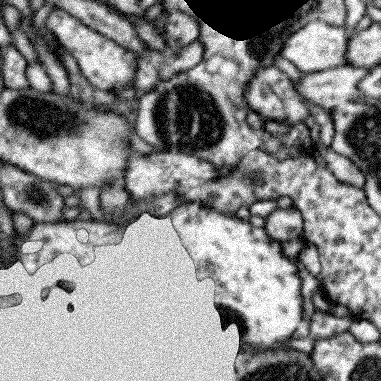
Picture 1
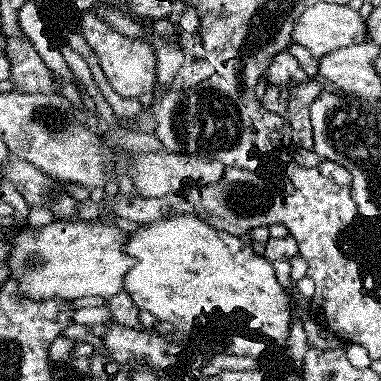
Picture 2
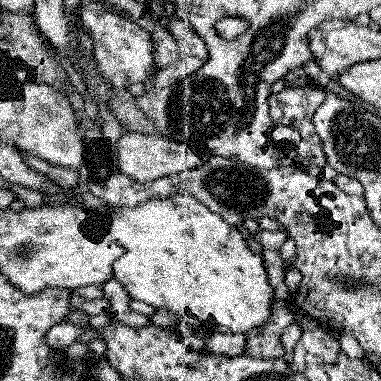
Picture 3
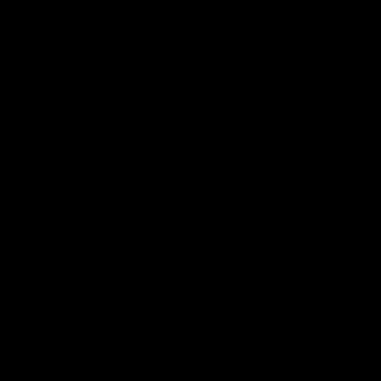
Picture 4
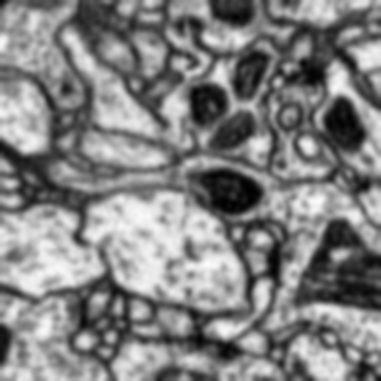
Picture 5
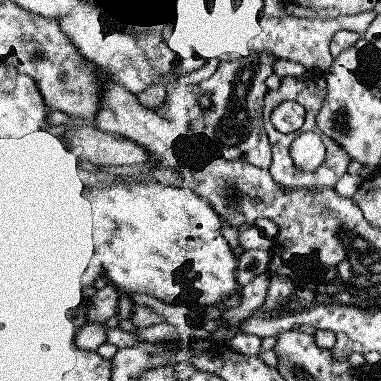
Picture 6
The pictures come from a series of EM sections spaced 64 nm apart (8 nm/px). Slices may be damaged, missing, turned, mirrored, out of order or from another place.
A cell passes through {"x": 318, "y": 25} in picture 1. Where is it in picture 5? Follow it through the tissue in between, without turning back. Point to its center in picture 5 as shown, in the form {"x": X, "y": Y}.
{"x": 367, "y": 54}

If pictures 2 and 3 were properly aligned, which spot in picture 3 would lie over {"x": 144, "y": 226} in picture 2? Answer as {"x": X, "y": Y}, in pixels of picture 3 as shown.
{"x": 137, "y": 214}

